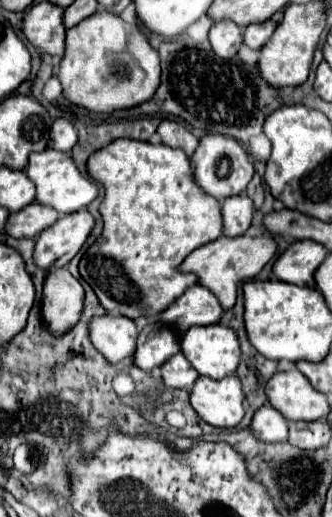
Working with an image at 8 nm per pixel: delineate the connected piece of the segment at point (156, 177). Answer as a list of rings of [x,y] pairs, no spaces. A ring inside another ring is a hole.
[[[115,139],[87,159],[87,173],[93,181],[105,185],[105,199],[99,207],[103,231],[81,257],[79,273],[91,285],[105,311],[119,311],[129,319],[141,315],[155,317],[183,295],[187,287],[197,283],[195,275],[179,273],[177,267],[193,249],[221,237],[221,203],[199,191],[189,157],[183,151],[161,143],[151,145],[135,139]]]

